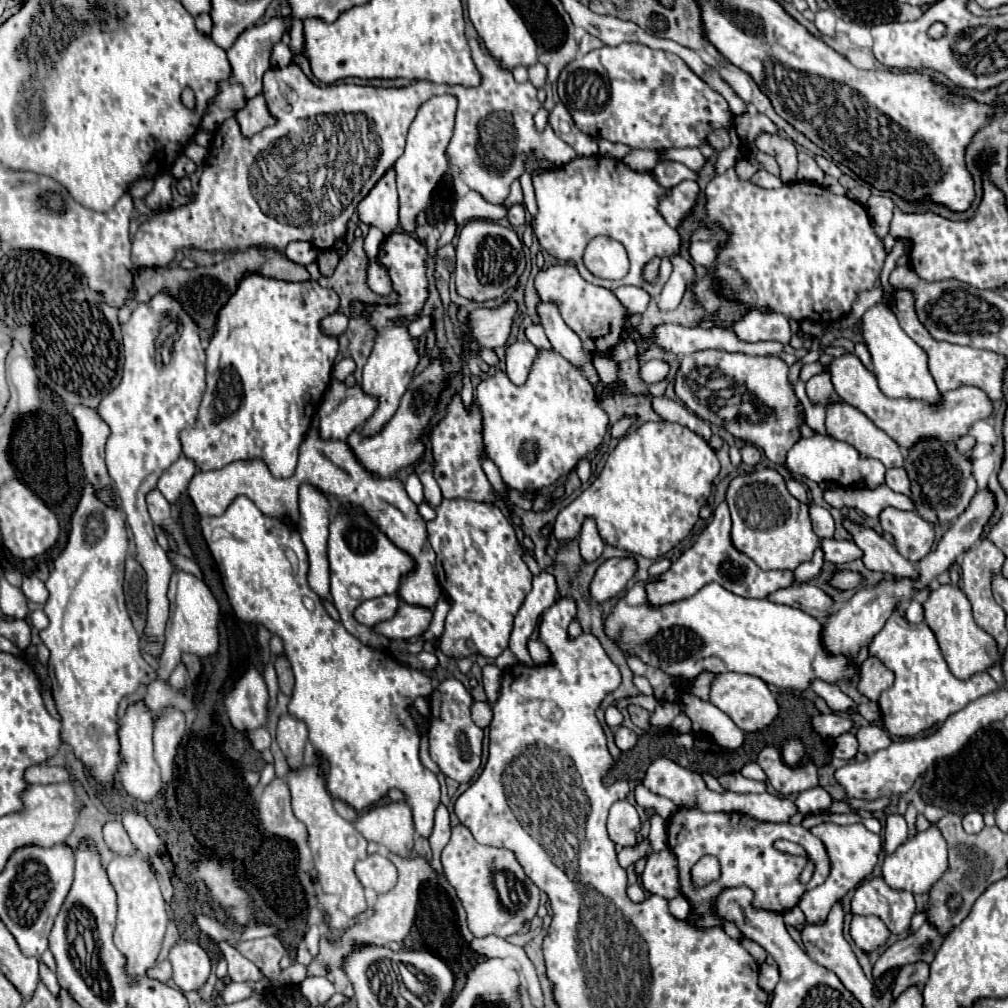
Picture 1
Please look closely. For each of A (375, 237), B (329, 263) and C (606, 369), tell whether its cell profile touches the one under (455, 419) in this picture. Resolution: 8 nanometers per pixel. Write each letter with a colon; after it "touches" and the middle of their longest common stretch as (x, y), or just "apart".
A: apart
B: apart
C: apart

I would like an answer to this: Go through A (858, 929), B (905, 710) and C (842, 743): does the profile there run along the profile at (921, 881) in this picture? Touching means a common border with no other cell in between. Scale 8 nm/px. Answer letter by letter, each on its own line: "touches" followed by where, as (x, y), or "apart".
A: apart
B: apart
C: apart

